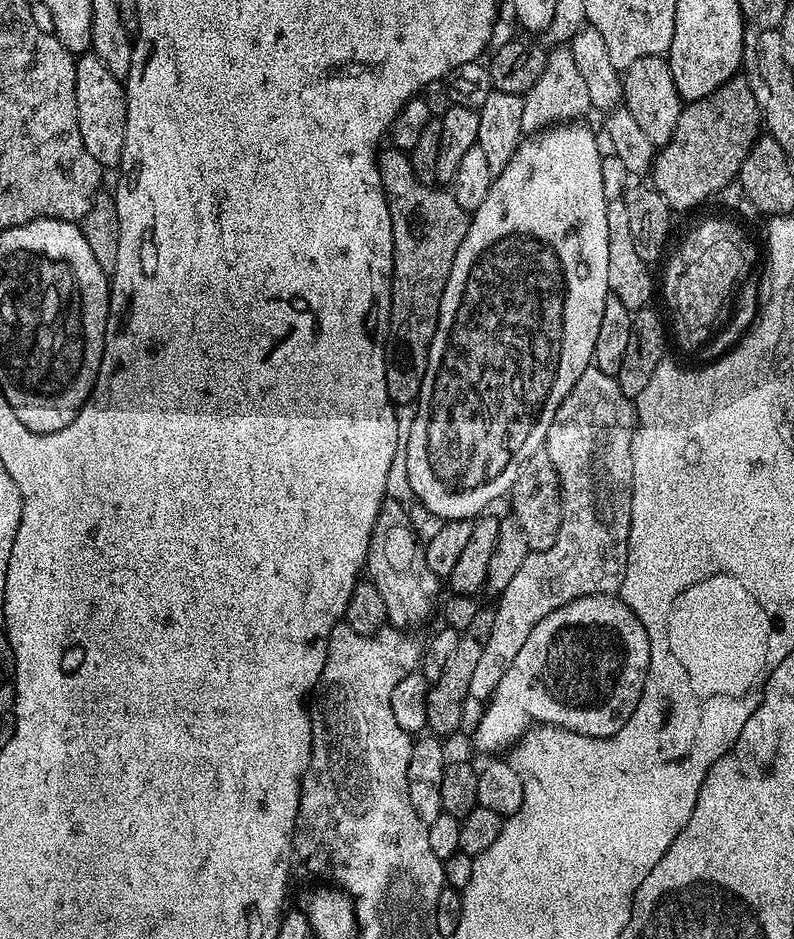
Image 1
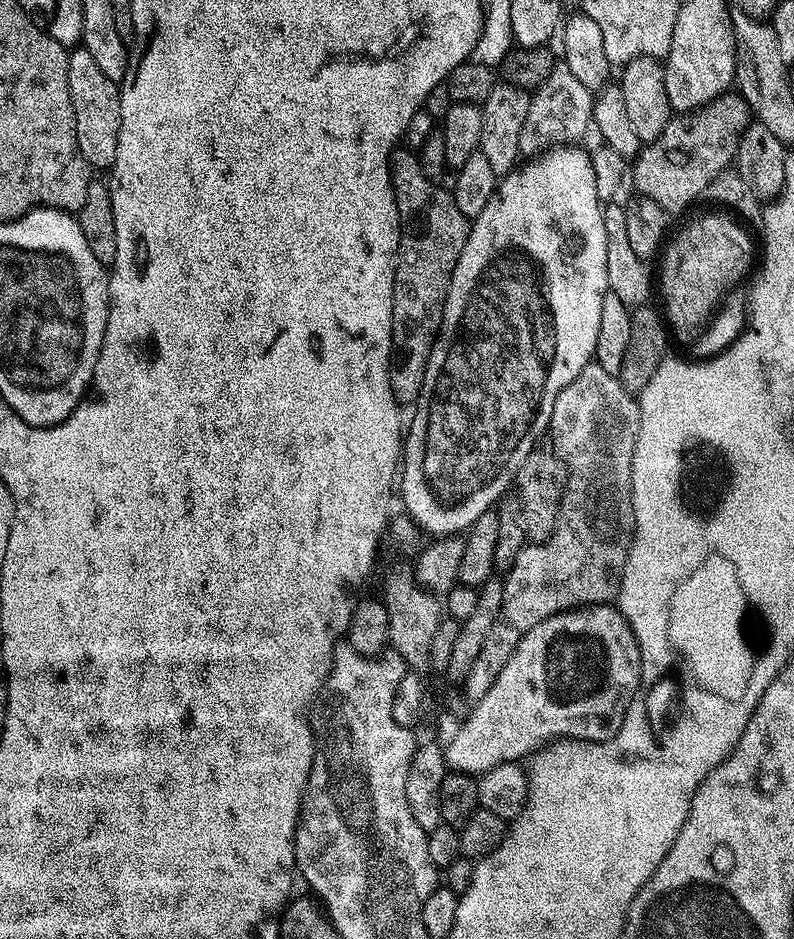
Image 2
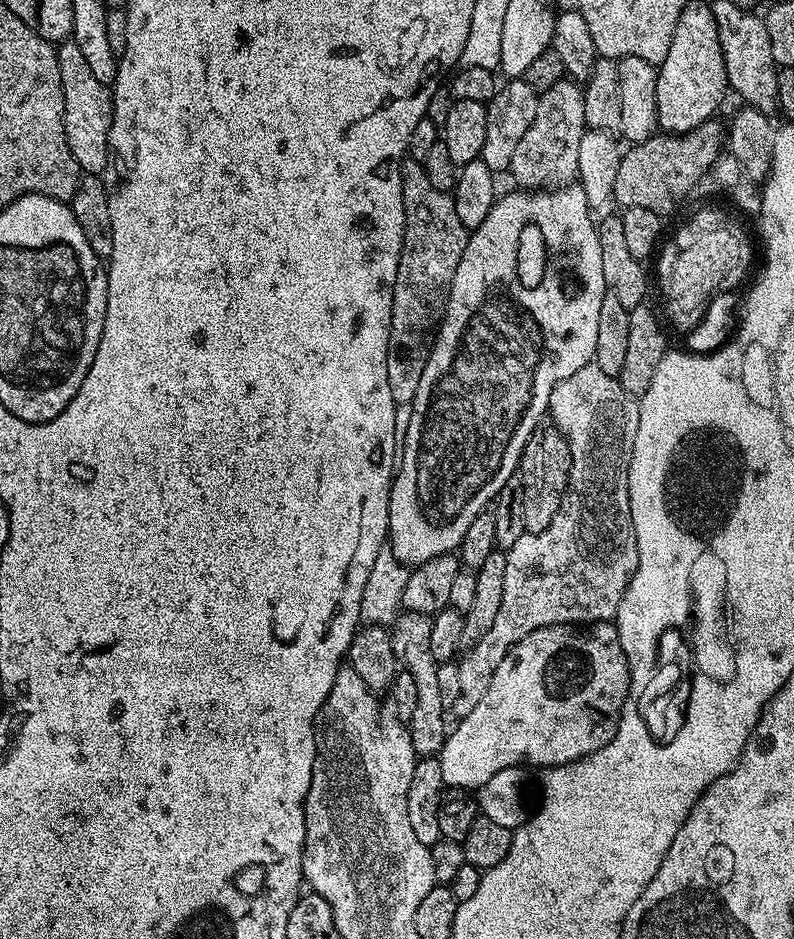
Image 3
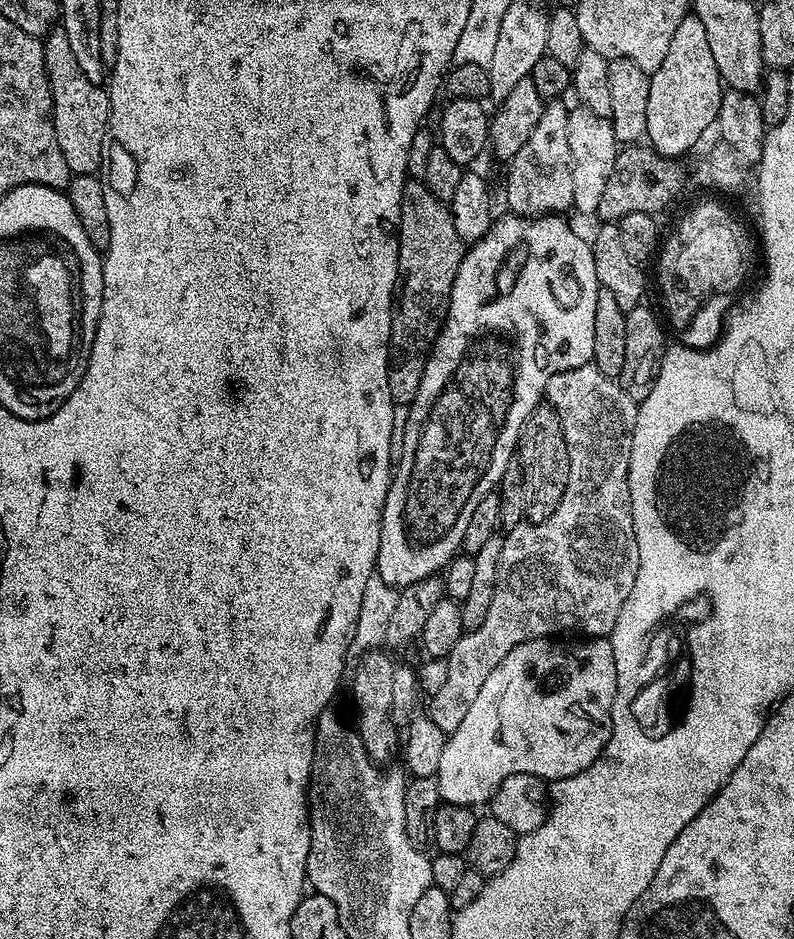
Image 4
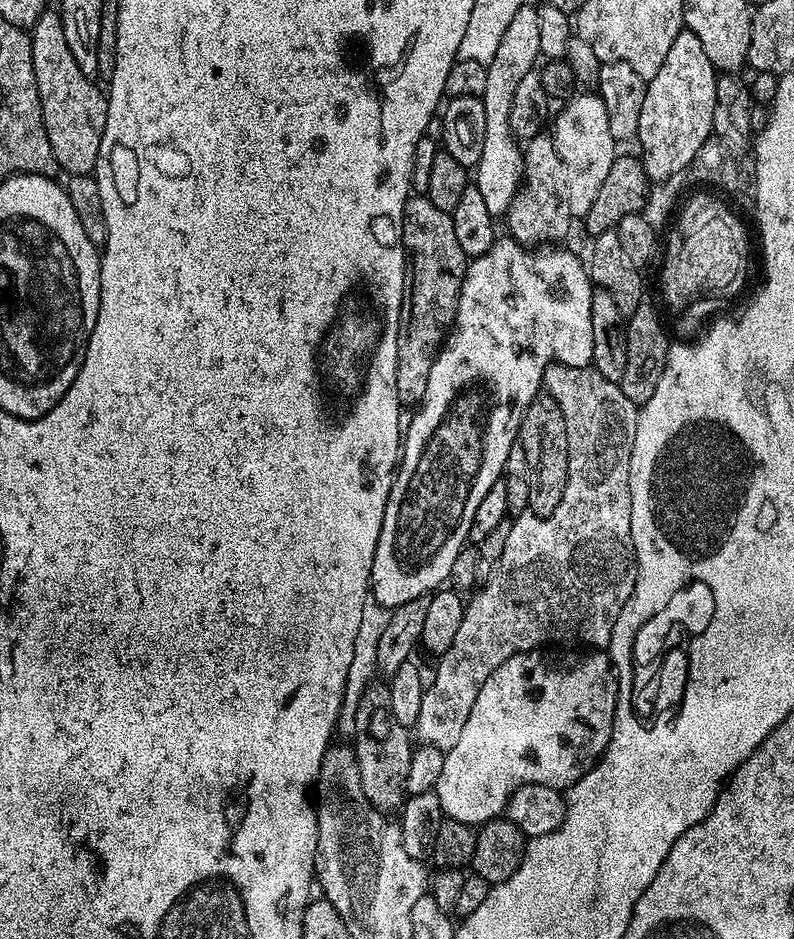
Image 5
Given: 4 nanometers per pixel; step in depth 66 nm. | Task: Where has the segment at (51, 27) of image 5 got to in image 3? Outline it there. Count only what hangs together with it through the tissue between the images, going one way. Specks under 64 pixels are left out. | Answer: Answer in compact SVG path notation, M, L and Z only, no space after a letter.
M61 40L56 48L56 57L64 99L64 133L70 154L74 154L74 162L78 162L81 173L100 176L108 168L112 88L94 78L94 73L90 71L90 66L86 66L86 58L83 57L82 50L78 50L75 40Z

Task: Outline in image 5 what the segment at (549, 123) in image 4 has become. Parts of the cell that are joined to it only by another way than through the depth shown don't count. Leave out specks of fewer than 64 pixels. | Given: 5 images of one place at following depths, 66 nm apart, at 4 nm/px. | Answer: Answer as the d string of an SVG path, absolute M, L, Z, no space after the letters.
M541 134L523 145L523 183L506 213L507 235L525 246L541 242L560 242L572 228L574 217L568 205L568 191L564 181L564 163L558 158L551 135Z

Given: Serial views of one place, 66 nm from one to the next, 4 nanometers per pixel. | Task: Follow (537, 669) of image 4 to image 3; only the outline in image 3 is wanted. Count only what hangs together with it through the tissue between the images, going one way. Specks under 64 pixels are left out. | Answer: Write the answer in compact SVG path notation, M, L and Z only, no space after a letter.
M601 622L584 627L555 624L534 630L502 658L478 706L474 706L470 714L459 717L460 725L447 733L438 753L445 785L452 790L479 790L498 770L528 764L547 770L594 754L614 738L627 696L628 663L615 623Z

